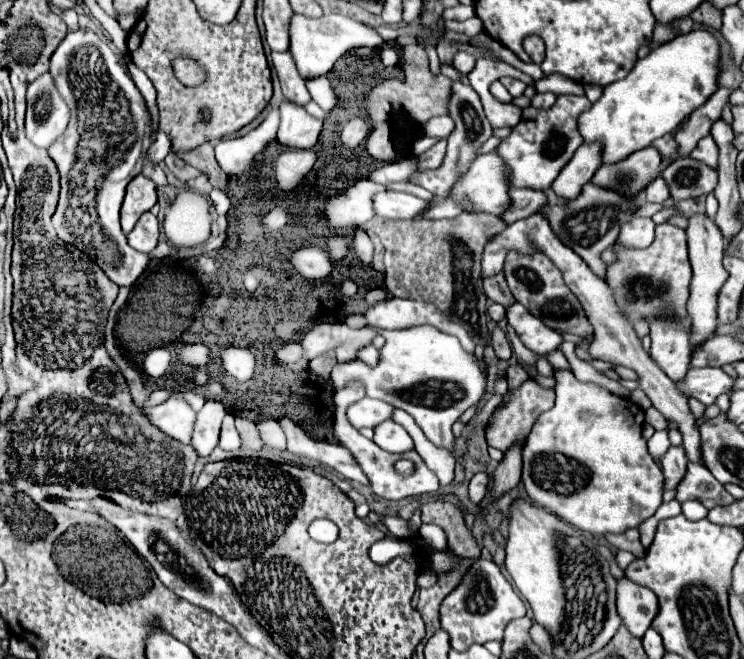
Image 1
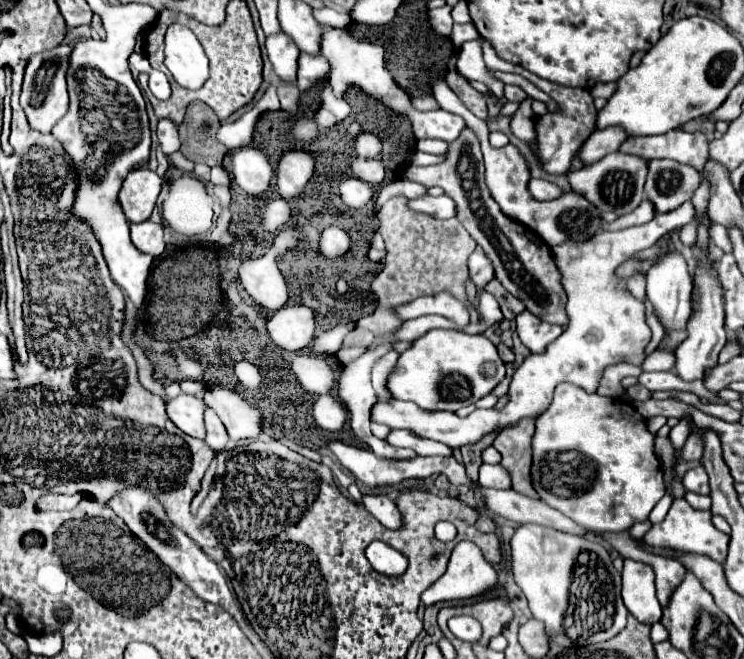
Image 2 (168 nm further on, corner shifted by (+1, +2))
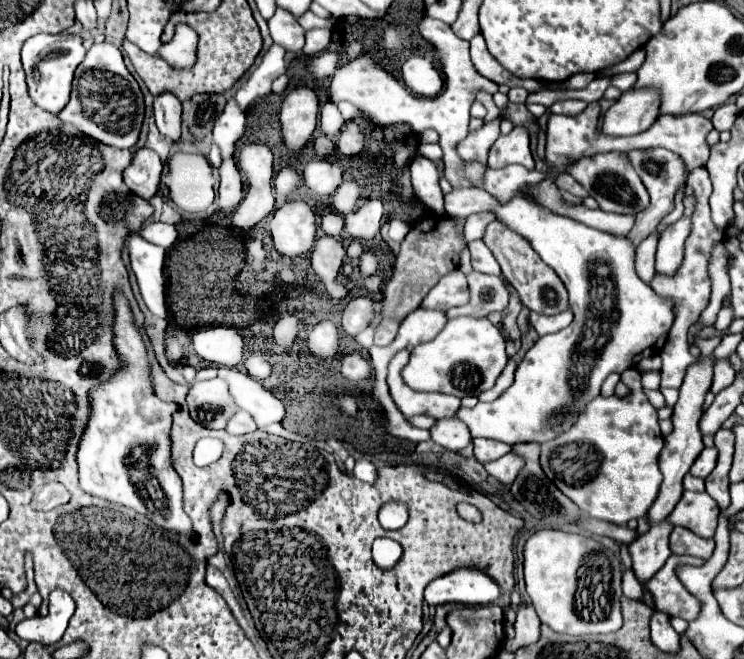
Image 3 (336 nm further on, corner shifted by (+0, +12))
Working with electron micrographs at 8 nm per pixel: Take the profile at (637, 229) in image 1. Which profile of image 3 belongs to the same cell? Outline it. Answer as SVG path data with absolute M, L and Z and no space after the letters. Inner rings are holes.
M483 188L453 190L451 194L445 196L445 212L449 216L463 216L463 218L467 218L473 212L493 212L499 222L503 222L519 236L529 240L529 244L541 256L541 260L549 264L563 280L565 288L569 290L569 306L575 314L575 320L567 328L555 334L541 336L533 344L533 348L525 354L525 358L521 360L515 372L515 382L495 402L489 402L489 404L479 402L475 408L461 408L455 414L455 418L461 418L469 426L473 438L477 436L493 438L509 446L529 444L529 442L543 444L545 440L553 440L553 436L559 436L561 432L569 430L577 422L577 416L585 410L585 404L589 404L589 400L593 400L599 394L603 380L611 372L621 374L623 370L633 368L643 356L661 352L675 320L673 300L657 296L657 292L653 292L653 288L647 286L637 276L635 248L629 238L613 236L613 234L589 228L577 220L559 216L523 198L521 194L515 194L509 202L499 202Z

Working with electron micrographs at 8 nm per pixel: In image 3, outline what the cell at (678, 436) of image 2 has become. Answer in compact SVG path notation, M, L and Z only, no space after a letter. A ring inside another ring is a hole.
M711 356L705 358L705 360L699 358L693 366L689 366L687 376L683 380L683 386L679 390L679 400L673 406L671 422L673 422L675 428L665 438L665 448L661 450L661 456L659 456L659 468L661 468L661 474L663 474L663 484L659 488L657 500L653 502L653 506L647 512L649 524L663 522L669 516L669 512L673 512L673 508L677 506L677 502L681 500L681 494L683 494L683 476L689 472L689 468L695 462L697 454L703 450L699 420L701 420L701 406L703 406L705 394L711 388L711 380L713 380L713 358Z

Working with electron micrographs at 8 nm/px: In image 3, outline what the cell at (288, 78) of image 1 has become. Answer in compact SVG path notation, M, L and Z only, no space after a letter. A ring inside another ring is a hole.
M277 8L273 18L269 20L269 30L271 36L277 44L281 44L287 52L295 52L299 54L303 44L305 44L305 30L299 26L299 22L295 20L295 16L291 12L285 12L283 8Z

